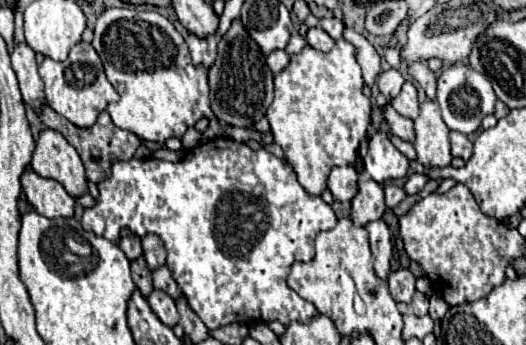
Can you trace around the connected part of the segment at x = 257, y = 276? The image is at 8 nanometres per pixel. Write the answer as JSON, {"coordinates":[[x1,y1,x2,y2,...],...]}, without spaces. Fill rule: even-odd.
{"coordinates":[[218,137,218,139,200,143,194,149,186,151,186,155,178,163,170,163,170,161,162,161,162,159,154,159,154,157,130,159,130,161,114,161,112,163,112,175,106,181,102,181,98,185,98,189,100,189,100,195,96,199,96,207,94,209,84,209,84,213,80,217,82,227,86,231,92,231,92,233,96,233,100,237,106,237,106,239,110,239,114,243,118,243,118,239,120,239,118,235,120,235,122,229,130,229,136,235,156,233,164,241,164,247,168,251,168,259,166,259,168,269,172,271,178,287,186,295,188,305,192,307,192,311,202,319,202,323,208,329,218,329,218,327,234,323,234,321,250,325,250,321,252,323,268,323,272,319,278,319,280,323,286,325,290,321,308,321,308,319,318,315,318,311,316,311,316,307,312,303,304,301,292,289,288,289,286,277,288,277,290,265,294,261,310,261,312,259,312,255,314,255,314,237,320,231,324,231,324,229,332,229,336,225,336,215,334,215,332,207,322,201,322,197,312,197,312,195,308,195,304,191,304,187,296,179,296,173,294,173,292,165,286,159,278,159,276,155,272,155,266,149,252,151,246,143,236,143,236,141,228,139,228,137]]}

